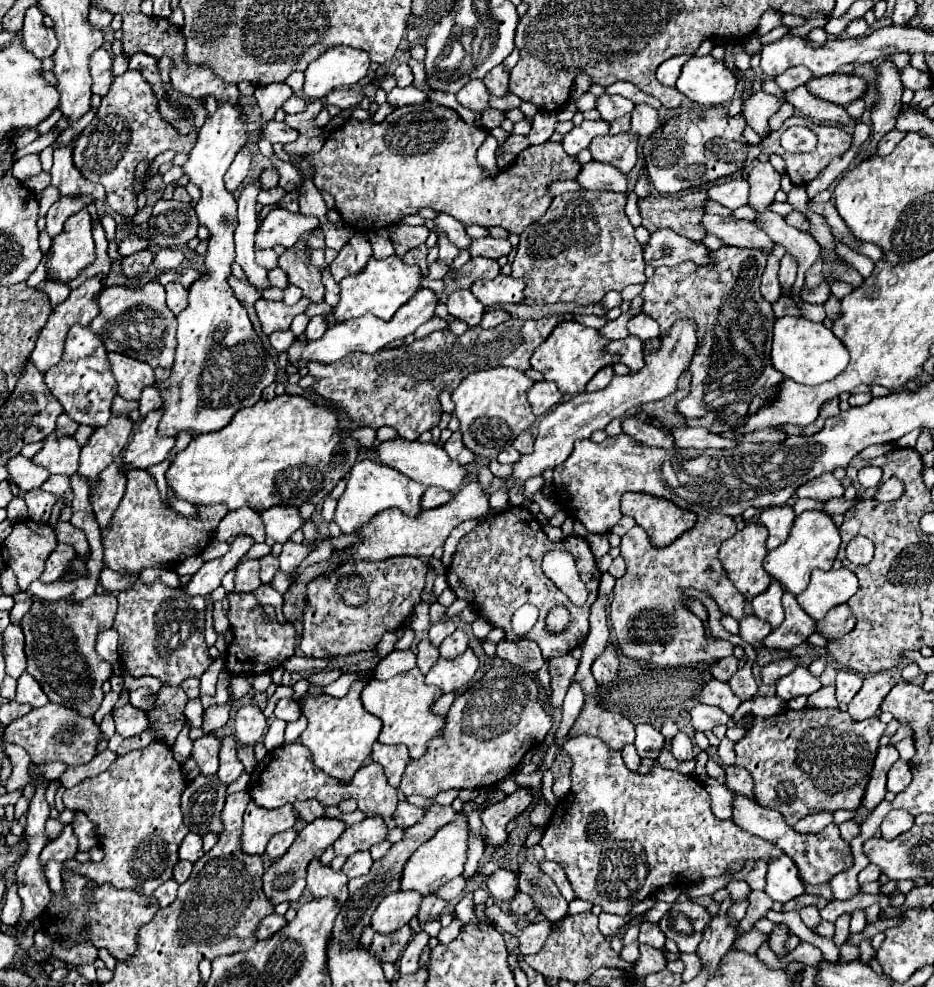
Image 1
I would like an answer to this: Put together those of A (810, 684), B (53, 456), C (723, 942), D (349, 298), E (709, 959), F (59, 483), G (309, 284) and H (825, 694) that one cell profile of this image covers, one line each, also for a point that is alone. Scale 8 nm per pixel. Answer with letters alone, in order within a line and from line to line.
A
B
C E
D
F
G
H

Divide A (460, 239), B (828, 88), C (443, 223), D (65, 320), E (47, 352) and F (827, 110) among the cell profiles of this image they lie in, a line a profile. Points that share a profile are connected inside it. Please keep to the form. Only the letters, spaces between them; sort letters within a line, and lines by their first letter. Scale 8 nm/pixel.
A C
B
D E
F

